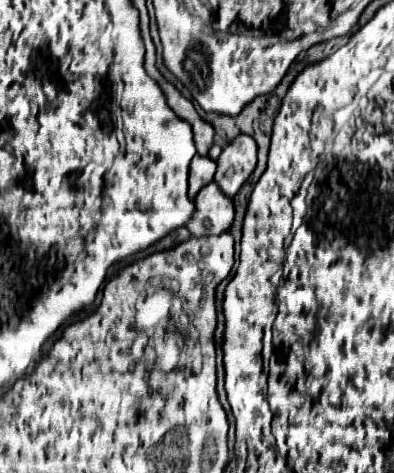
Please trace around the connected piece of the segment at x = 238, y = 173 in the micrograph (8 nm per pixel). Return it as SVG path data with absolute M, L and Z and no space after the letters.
M235 137L217 159L215 183L229 197L241 189L257 165L257 143L249 137Z

